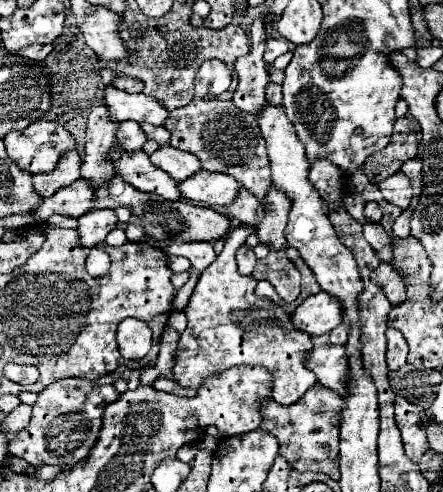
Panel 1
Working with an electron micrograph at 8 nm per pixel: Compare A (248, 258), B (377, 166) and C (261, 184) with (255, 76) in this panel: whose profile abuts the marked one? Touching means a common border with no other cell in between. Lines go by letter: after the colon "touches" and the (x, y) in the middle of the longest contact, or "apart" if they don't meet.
A: apart
B: apart
C: touches (242, 109)

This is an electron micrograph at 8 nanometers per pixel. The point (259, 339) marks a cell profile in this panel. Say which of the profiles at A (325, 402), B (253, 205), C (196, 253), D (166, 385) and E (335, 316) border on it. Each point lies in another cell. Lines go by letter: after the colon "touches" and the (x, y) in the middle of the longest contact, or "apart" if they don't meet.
A: touches (295, 401)
B: touches (247, 226)
C: touches (209, 265)
D: touches (181, 386)
E: touches (297, 327)

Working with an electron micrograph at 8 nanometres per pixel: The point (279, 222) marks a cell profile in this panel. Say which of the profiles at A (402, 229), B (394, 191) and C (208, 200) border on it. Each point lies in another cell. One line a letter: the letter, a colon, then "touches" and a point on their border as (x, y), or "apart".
A: apart
B: apart
C: apart

